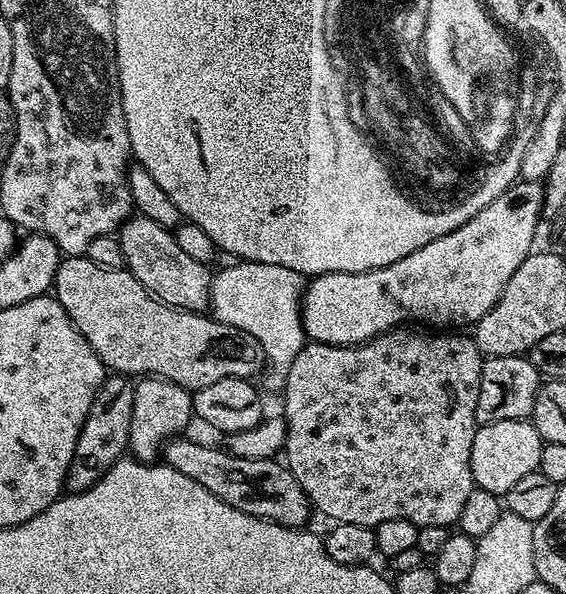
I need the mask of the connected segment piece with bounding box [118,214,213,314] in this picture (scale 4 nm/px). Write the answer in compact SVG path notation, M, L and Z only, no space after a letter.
M136 214L120 225L118 235L124 255L124 268L150 295L164 304L187 312L204 314L209 311L213 273L209 265L194 262L194 258L187 256L178 247L176 237L169 229Z

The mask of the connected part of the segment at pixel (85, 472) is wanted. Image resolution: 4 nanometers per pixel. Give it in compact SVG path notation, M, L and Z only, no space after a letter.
M119 374L105 375L98 394L94 394L94 402L90 406L90 414L86 414L86 422L82 422L82 430L78 434L78 446L74 446L74 458L68 467L64 479L64 487L69 493L85 492L110 466L114 466L128 452L128 435L130 434L130 414L134 410L134 384L129 377Z

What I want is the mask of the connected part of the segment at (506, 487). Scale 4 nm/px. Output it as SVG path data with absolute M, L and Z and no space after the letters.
M503 420L479 425L470 450L473 485L503 497L510 490L510 486L514 486L525 474L539 469L544 445L538 430L528 420Z

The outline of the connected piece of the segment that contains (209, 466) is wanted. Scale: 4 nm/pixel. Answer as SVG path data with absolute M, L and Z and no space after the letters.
M173 438L166 445L166 460L186 478L194 478L210 494L226 502L234 510L242 510L263 520L272 520L287 528L304 528L307 525L310 505L307 494L283 463L254 458L238 458L223 447L211 448L208 444L195 444L185 438Z

